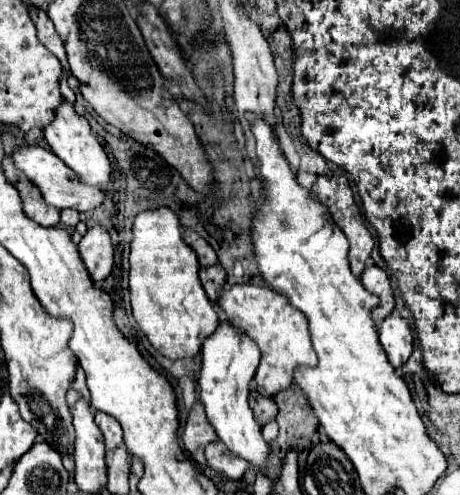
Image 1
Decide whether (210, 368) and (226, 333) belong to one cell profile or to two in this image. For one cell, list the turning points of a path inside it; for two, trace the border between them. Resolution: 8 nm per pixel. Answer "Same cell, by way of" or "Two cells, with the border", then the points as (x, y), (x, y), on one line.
Same cell, by way of (217, 351)

